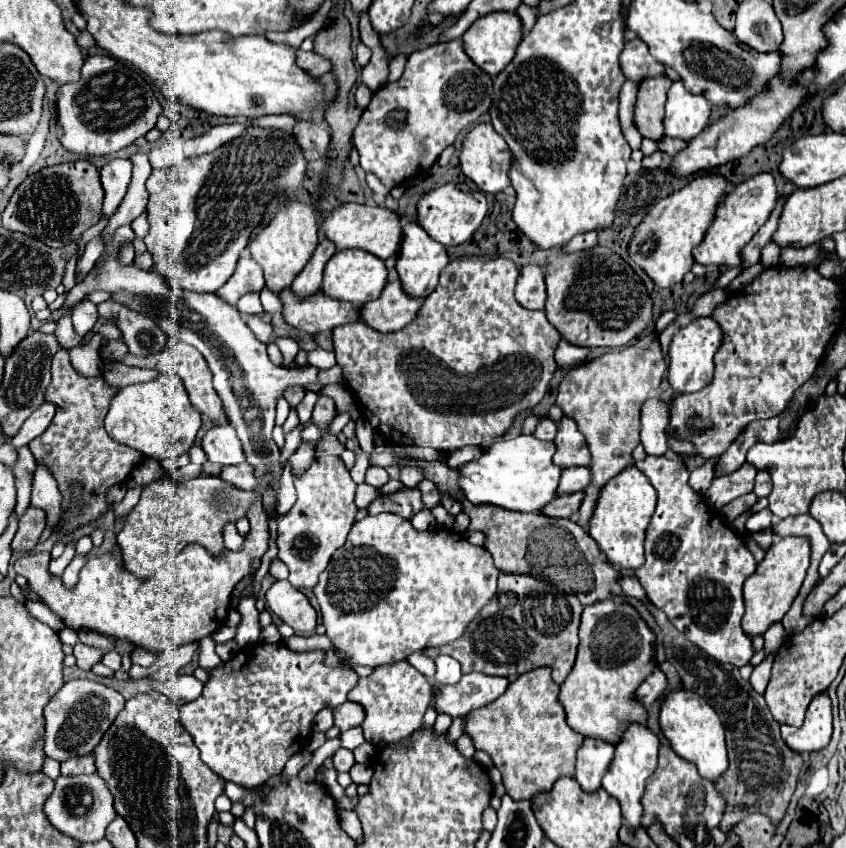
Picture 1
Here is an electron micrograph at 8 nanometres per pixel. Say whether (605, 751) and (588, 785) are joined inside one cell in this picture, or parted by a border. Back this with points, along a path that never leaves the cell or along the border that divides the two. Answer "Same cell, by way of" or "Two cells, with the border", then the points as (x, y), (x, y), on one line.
Same cell, by way of (590, 786)

